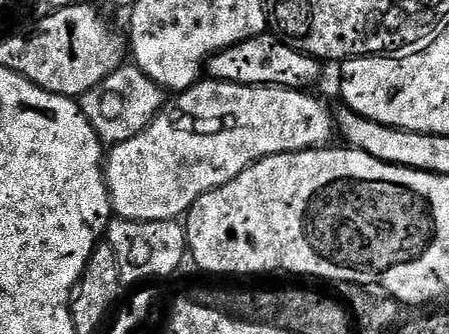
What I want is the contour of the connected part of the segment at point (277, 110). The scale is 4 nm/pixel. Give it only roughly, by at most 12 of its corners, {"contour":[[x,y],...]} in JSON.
{"contour":[[180,91],[103,169],[112,213],[167,222],[272,154],[328,147],[312,93]]}

